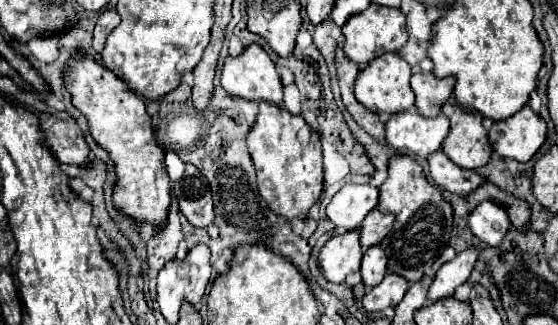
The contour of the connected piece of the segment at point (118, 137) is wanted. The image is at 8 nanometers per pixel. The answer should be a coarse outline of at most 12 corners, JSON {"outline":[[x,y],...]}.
{"outline":[[77,54],[73,106],[117,170],[113,204],[161,226],[165,150],[145,100]]}

